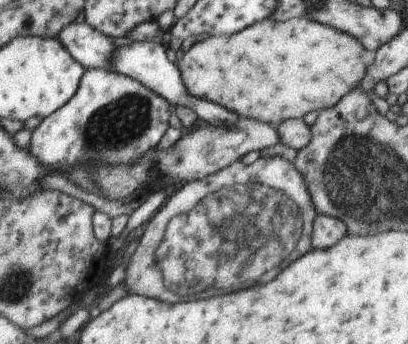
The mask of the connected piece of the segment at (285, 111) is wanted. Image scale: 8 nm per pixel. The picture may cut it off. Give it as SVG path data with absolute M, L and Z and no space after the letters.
M306 17L286 21L266 18L230 37L208 37L195 42L178 61L179 73L192 96L221 105L236 115L277 125L292 118L303 118L310 111L334 107L364 79L367 66L362 60L363 45L350 34Z

